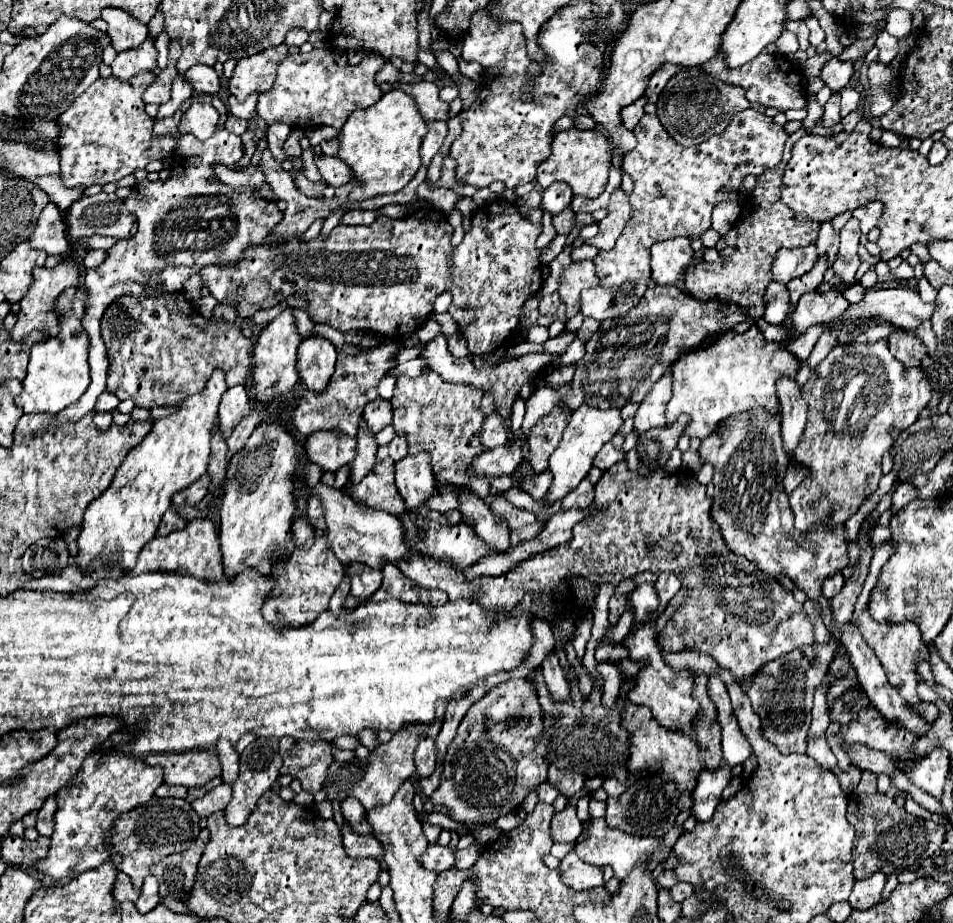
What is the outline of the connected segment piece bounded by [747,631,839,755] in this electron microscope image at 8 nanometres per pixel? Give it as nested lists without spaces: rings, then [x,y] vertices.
[[[839,631],[831,633],[833,641],[827,645],[807,645],[795,649],[787,655],[781,655],[775,661],[765,663],[765,667],[753,677],[753,685],[749,689],[749,699],[753,703],[753,711],[761,717],[763,737],[773,743],[783,755],[789,753],[805,753],[805,739],[811,725],[811,707],[813,693],[821,685],[831,661],[835,647],[839,643]]]

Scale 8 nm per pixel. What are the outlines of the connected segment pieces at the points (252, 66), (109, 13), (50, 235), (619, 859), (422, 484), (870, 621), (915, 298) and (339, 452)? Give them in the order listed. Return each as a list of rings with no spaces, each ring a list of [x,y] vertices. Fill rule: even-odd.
[[[279,45],[273,49],[267,49],[259,55],[253,55],[249,59],[243,59],[237,63],[235,73],[231,77],[231,93],[237,97],[237,101],[245,101],[249,93],[265,89],[271,89],[271,83],[275,81],[275,67],[287,57],[287,45]]]
[[[107,7],[101,11],[101,19],[109,25],[107,35],[115,51],[127,51],[131,47],[139,47],[143,37],[147,37],[147,25],[139,23],[131,13],[115,7]]]
[[[49,203],[37,221],[37,227],[29,239],[33,249],[43,249],[49,255],[69,255],[69,239],[65,233],[65,223],[61,219],[61,211],[55,203]]]
[[[591,819],[589,829],[587,829],[587,837],[581,839],[575,845],[575,851],[579,855],[581,861],[589,863],[589,865],[597,865],[597,867],[605,867],[609,865],[615,871],[615,877],[621,881],[625,879],[631,869],[635,867],[637,859],[645,859],[651,857],[657,851],[657,845],[661,843],[661,839],[649,839],[649,837],[635,837],[629,833],[623,833],[619,829],[611,829],[605,819]]]
[[[427,453],[407,455],[395,463],[395,487],[405,499],[407,509],[419,509],[435,493],[435,475]]]
[[[863,611],[859,617],[857,617],[857,627],[863,635],[863,639],[867,641],[867,645],[875,651],[875,655],[879,657],[885,673],[887,673],[887,679],[889,683],[899,691],[899,695],[903,695],[903,699],[907,703],[917,703],[919,697],[917,697],[917,665],[915,665],[915,659],[927,659],[929,657],[929,649],[917,629],[915,623],[911,621],[905,621],[905,623],[877,623],[867,611]]]
[[[869,289],[865,293],[865,297],[857,304],[851,304],[848,309],[841,315],[841,325],[843,327],[861,327],[865,323],[869,323],[871,319],[879,319],[879,321],[887,321],[891,325],[897,325],[905,331],[915,331],[915,327],[925,321],[931,319],[935,305],[927,305],[921,301],[917,291],[911,289]]]
[[[313,433],[305,441],[305,453],[311,463],[323,467],[323,471],[335,473],[339,467],[349,465],[355,459],[355,439],[343,439],[327,433]]]

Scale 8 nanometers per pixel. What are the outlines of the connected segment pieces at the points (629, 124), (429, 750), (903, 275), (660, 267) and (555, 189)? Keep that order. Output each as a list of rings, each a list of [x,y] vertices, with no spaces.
[[[643,95],[643,97],[639,97],[635,103],[627,105],[627,107],[621,111],[623,125],[625,125],[627,129],[633,129],[633,127],[639,123],[639,119],[643,117],[643,107],[645,107],[645,103],[647,103],[647,97]]]
[[[427,735],[419,737],[419,745],[415,749],[415,767],[419,777],[429,777],[435,771],[435,747],[433,739]]]
[[[903,260],[897,268],[891,270],[891,274],[898,279],[909,280],[914,278],[914,268],[907,263],[907,260]]]
[[[687,237],[667,239],[651,247],[651,279],[659,285],[673,285],[693,259],[693,249]]]
[[[553,183],[541,195],[543,195],[543,209],[551,211],[553,215],[567,209],[571,205],[571,199],[573,199],[571,187],[567,187],[567,183]]]

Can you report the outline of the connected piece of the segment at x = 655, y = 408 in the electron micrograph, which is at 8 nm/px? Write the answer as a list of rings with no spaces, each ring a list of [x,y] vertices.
[[[667,371],[653,387],[651,393],[641,401],[635,413],[635,431],[645,433],[653,427],[663,427],[665,421],[665,405],[671,399],[671,373]]]

